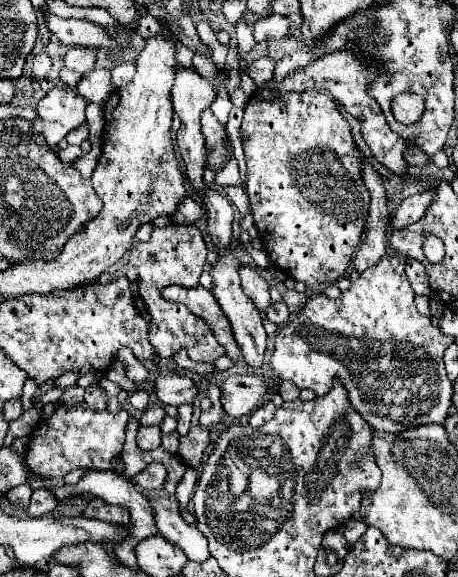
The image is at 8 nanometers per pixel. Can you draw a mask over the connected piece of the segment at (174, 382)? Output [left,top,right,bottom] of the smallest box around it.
[155,374,201,406]

